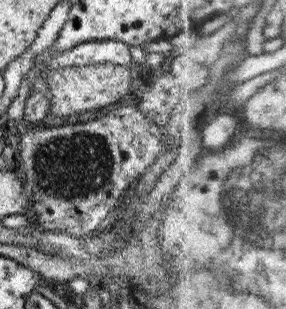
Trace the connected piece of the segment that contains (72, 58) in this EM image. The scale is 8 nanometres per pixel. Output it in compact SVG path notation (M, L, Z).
M120 40L86 41L66 49L52 58L57 67L86 66L96 64L114 64L128 66L130 64L130 46Z

